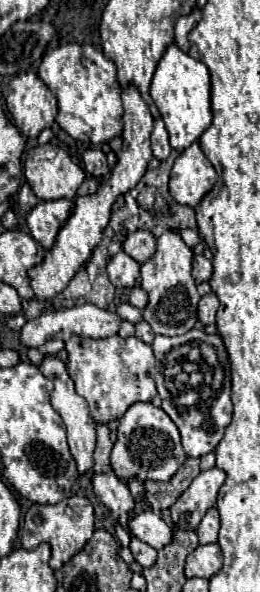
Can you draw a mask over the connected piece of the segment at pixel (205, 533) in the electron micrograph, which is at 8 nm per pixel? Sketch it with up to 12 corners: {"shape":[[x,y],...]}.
{"shape":[[212,507],[200,521],[196,533],[200,545],[216,543],[220,517]]}

